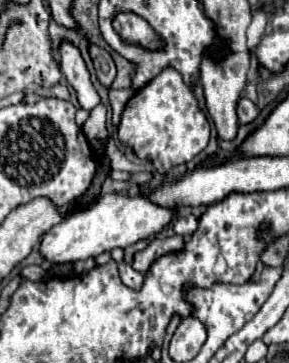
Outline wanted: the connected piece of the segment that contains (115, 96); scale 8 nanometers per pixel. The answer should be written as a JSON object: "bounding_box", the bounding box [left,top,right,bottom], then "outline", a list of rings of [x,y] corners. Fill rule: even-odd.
{"bounding_box":[109,88,133,126],"outline":[[[121,88],[121,90],[109,90],[109,100],[111,100],[111,108],[113,108],[113,126],[119,126],[121,120],[121,112],[127,104],[127,100],[133,96],[131,88]]]}

